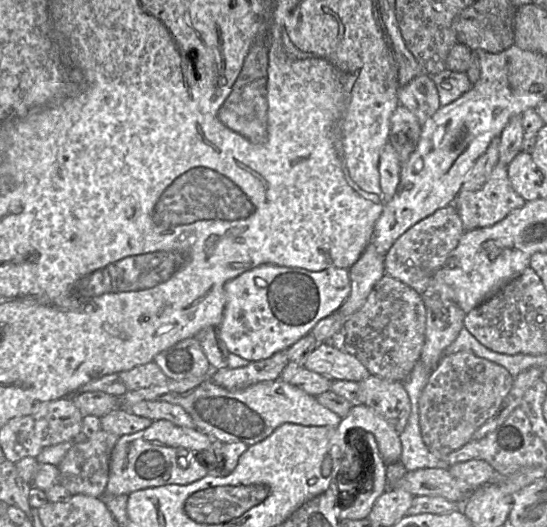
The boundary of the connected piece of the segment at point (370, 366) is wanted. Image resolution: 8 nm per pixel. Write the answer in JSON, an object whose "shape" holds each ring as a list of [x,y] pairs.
{"shape":[[[384,274],[364,304],[329,341],[355,356],[371,375],[404,382],[419,362],[425,342],[426,310],[421,295],[403,282]]]}

